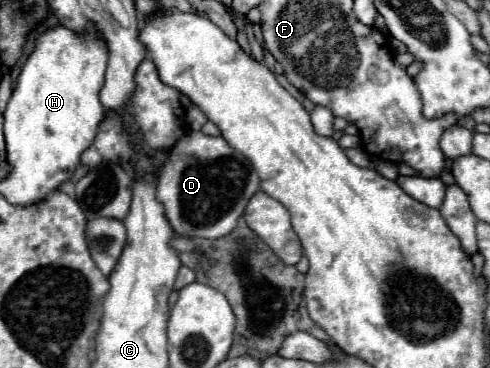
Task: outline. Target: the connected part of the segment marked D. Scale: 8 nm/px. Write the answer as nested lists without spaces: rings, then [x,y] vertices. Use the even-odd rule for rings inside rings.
[[[187,132],[171,148],[159,172],[157,198],[165,206],[167,220],[179,236],[223,238],[233,232],[247,202],[259,188],[259,178],[251,162],[233,150],[221,136]]]

